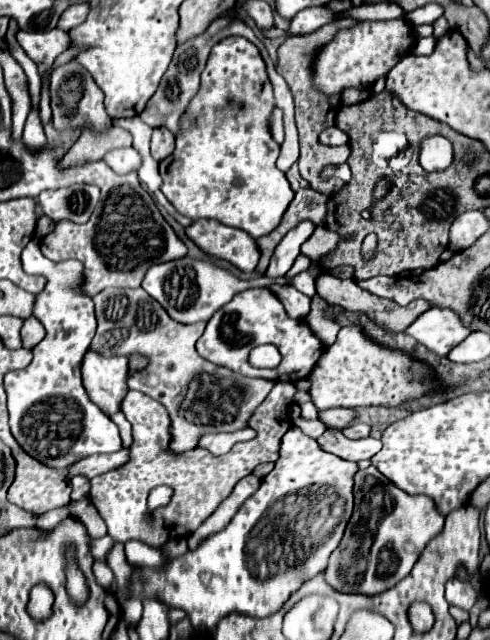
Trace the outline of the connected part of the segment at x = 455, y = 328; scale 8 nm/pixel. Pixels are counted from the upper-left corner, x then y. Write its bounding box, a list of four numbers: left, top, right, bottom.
[406,307,472,355]

